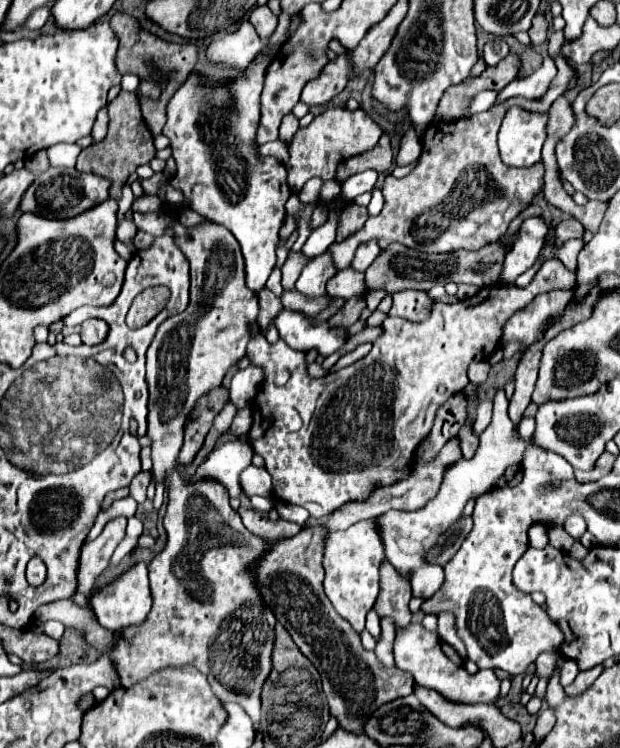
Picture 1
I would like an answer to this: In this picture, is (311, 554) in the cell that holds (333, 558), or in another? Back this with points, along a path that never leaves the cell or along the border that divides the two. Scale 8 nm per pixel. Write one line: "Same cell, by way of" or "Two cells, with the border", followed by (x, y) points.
Two cells, with the border (327, 533), (324, 536), (322, 558), (323, 571), (325, 572), (324, 590), (335, 611), (344, 620), (347, 620), (355, 631), (360, 633)

